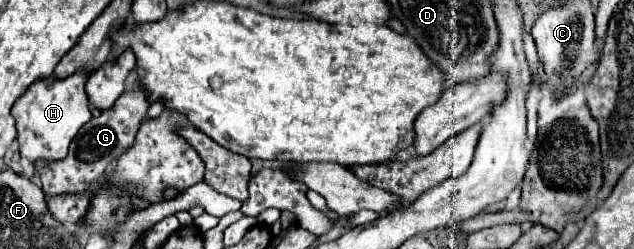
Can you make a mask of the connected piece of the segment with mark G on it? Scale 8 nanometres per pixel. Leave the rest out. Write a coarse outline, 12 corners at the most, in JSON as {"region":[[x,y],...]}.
{"region":[[137,85],[35,161],[45,195],[83,193],[133,145],[149,111]]}

